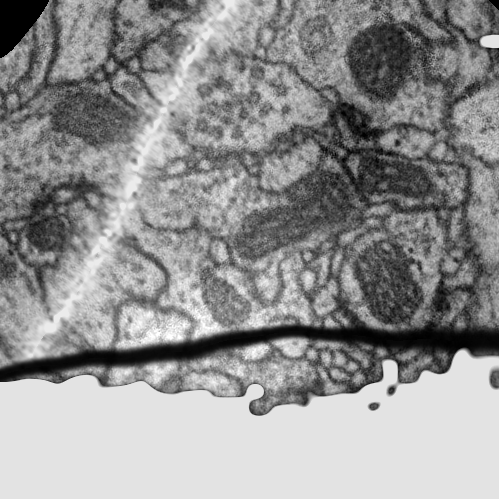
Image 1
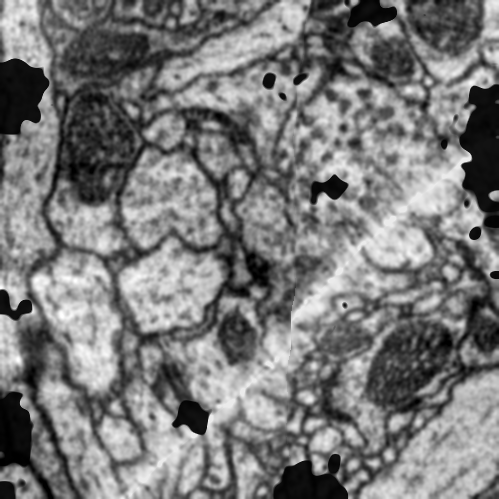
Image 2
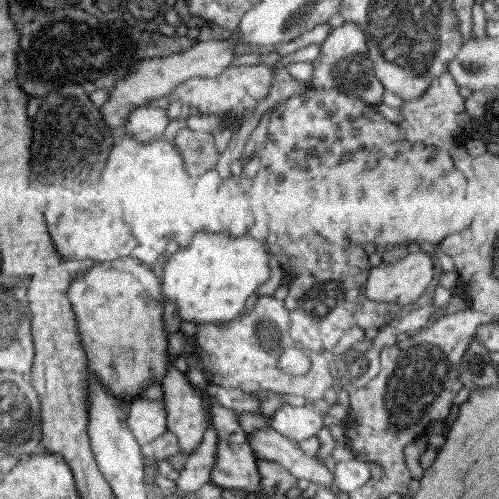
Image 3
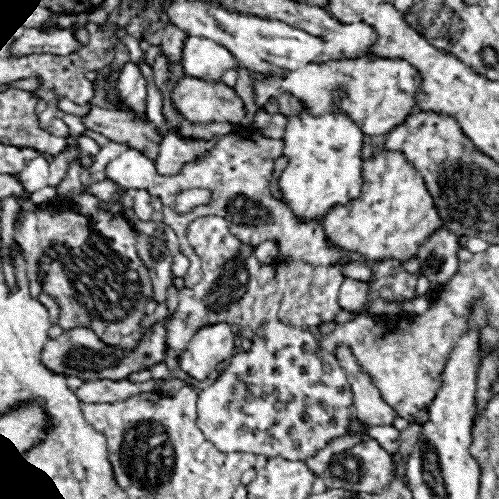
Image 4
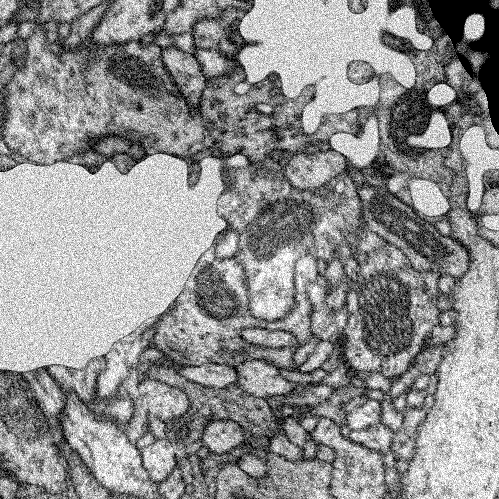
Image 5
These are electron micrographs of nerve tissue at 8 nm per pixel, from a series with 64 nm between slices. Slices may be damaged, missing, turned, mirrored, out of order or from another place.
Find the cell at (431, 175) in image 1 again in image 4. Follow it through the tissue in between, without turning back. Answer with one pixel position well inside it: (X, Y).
(76, 353)

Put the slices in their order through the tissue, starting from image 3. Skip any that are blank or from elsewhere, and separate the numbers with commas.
3, 2, 4, 5, 1

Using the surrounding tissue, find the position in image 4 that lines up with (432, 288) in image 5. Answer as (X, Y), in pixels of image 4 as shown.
(63, 325)

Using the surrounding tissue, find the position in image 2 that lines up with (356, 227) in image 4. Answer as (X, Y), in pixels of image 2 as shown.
(196, 218)

